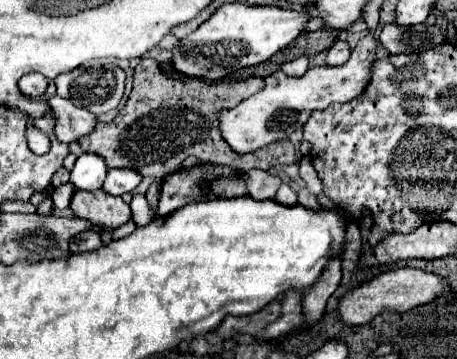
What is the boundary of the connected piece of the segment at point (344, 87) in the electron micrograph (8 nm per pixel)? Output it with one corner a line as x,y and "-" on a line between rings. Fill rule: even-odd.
370,29
370,35
354,47
350,59
340,67
314,67
308,69
302,77
288,77
284,71
268,75
264,79
264,89
260,89
256,95
240,101
232,109
218,111
218,123
224,141
240,155
252,153
274,141
288,139
294,131
306,125
312,111
326,109
332,103
346,103
358,97
368,85
370,65
374,63
374,49
376,39
374,31

